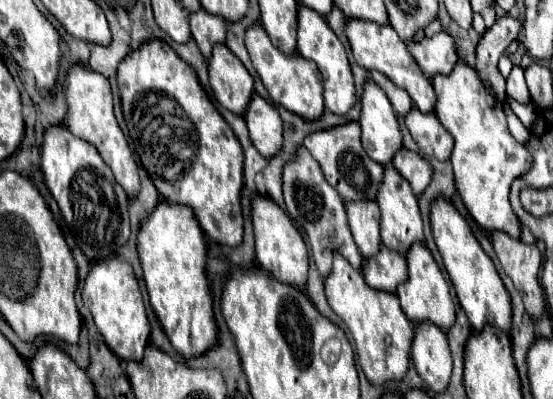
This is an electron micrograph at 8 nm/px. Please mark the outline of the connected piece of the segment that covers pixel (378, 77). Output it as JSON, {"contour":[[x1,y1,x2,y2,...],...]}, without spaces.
{"contour":[[371,72,369,78,373,78,373,80,383,88,383,92,387,94,387,98,391,100,393,110,395,110,399,116,405,116,405,114,411,110,411,106,413,106,411,96,409,96,403,88,393,86,393,82,391,82,389,78,385,78,383,74,379,74,379,72]]}

